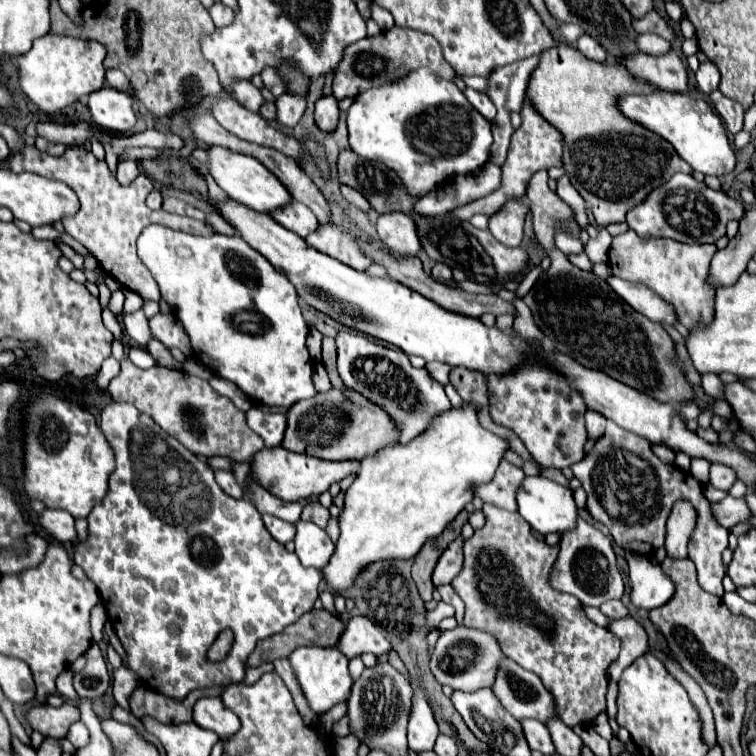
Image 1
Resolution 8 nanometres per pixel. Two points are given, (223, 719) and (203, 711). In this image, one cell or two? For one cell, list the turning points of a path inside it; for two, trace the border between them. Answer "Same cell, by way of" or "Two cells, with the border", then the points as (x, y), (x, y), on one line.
Same cell, by way of (209, 705), (204, 702)

